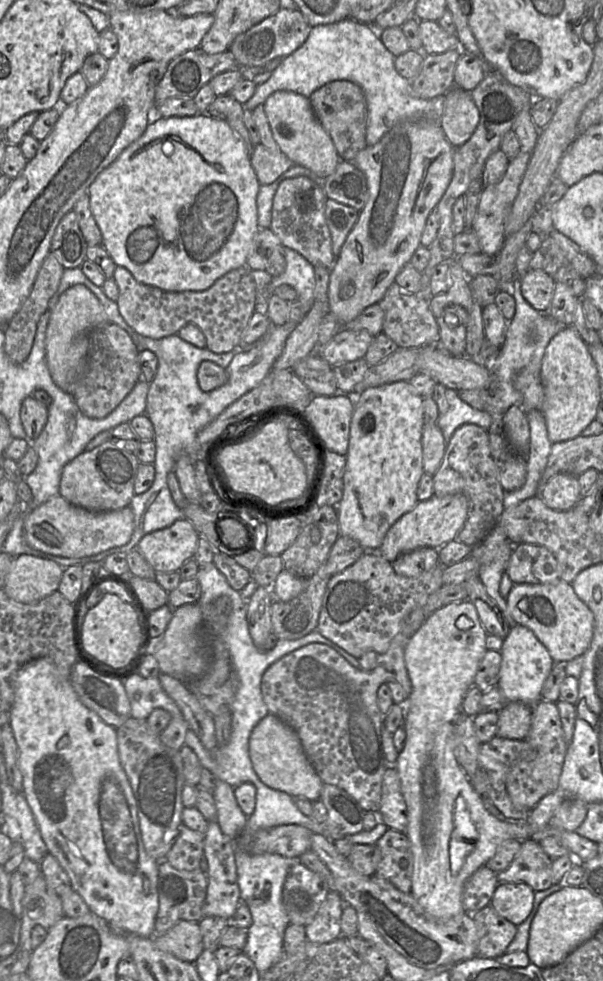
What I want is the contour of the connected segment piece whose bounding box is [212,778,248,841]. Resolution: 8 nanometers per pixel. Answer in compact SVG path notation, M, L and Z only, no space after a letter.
M215 779L212 796L217 810L217 823L222 833L234 841L245 830L247 818L234 796L234 788L228 783Z

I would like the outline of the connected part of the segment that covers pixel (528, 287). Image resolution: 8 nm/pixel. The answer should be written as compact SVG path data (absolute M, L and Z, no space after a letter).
M528 270L517 277L523 298L535 310L545 313L553 298L555 281L543 270Z

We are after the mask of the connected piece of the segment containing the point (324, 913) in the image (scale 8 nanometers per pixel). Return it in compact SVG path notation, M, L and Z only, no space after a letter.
M329 891L314 920L306 926L306 941L326 944L341 937L344 901L336 891Z

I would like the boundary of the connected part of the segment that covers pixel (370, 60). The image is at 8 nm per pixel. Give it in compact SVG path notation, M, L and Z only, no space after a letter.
M351 18L310 28L305 42L292 54L283 58L270 78L256 87L253 96L243 106L253 111L272 93L287 90L307 98L334 80L348 80L358 84L366 97L368 117L367 145L376 144L384 134L401 120L432 119L439 121L439 99L423 99L412 95L411 81L401 76L394 66L395 56L379 38L374 23L361 23Z

